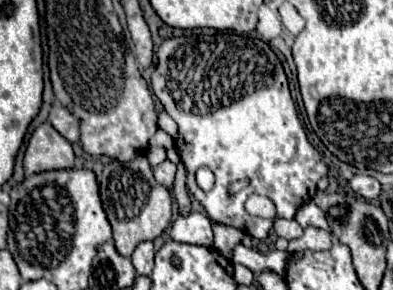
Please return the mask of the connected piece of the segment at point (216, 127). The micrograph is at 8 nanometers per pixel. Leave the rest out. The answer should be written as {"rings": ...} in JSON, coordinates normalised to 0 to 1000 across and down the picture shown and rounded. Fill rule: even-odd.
{"rings":[[[494,97],[478,117],[417,138],[397,193],[402,221],[387,248],[387,310],[412,352],[417,379],[453,428],[453,469],[443,497],[478,593],[478,655],[494,669],[499,690],[509,690],[539,766],[595,779],[656,828],[677,828],[697,759],[636,745],[621,724],[626,683],[636,669],[667,669],[697,697],[702,738],[712,752],[748,752],[758,710],[789,690],[789,662],[799,655],[804,628],[830,600],[830,566],[784,490],[779,455],[758,414],[758,386],[733,310],[733,276],[707,193],[682,159],[682,145],[662,131],[606,117],[595,103],[545,97]],[[509,572],[529,572],[550,607],[550,634],[534,662],[514,662],[499,641],[494,600]],[[626,614],[631,641],[585,676],[580,634]]]}

